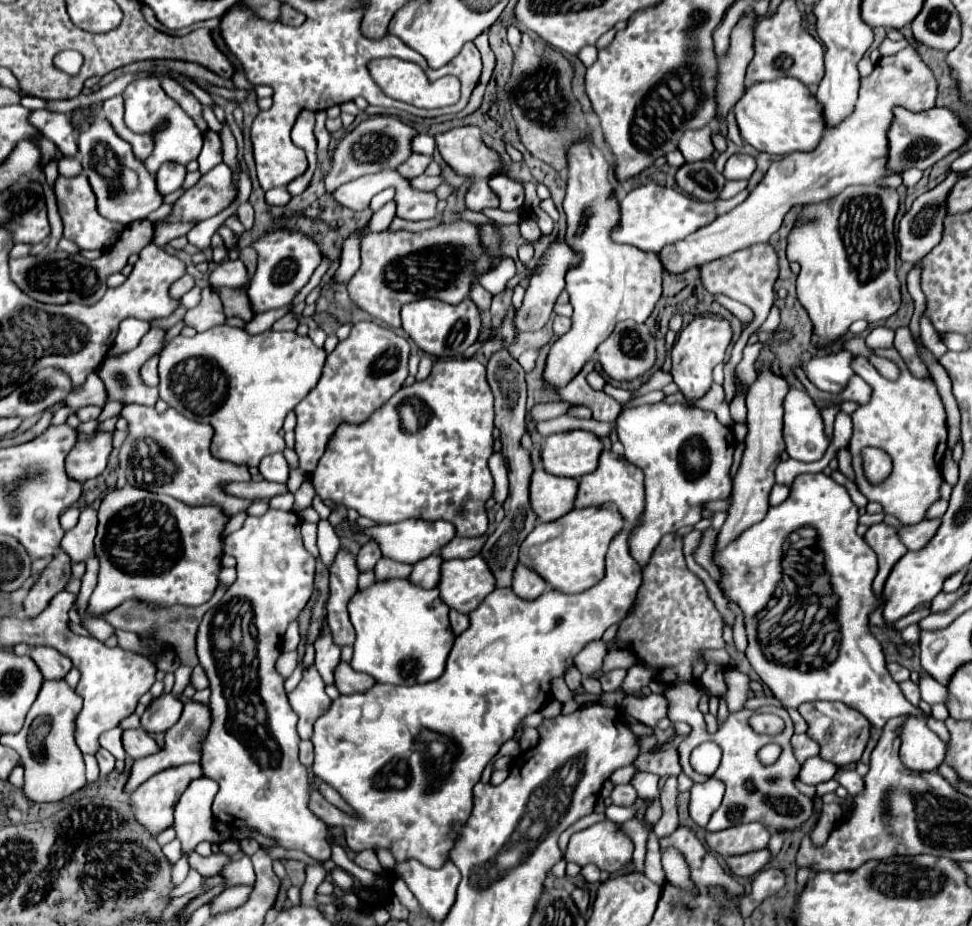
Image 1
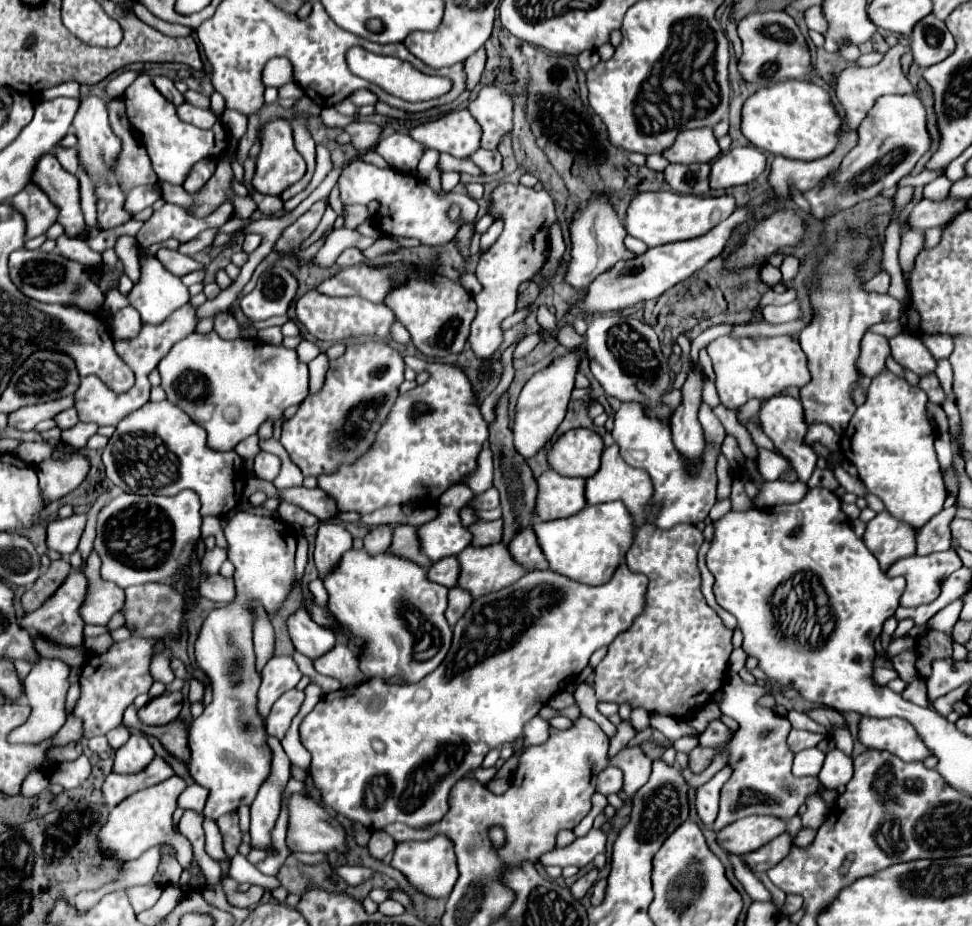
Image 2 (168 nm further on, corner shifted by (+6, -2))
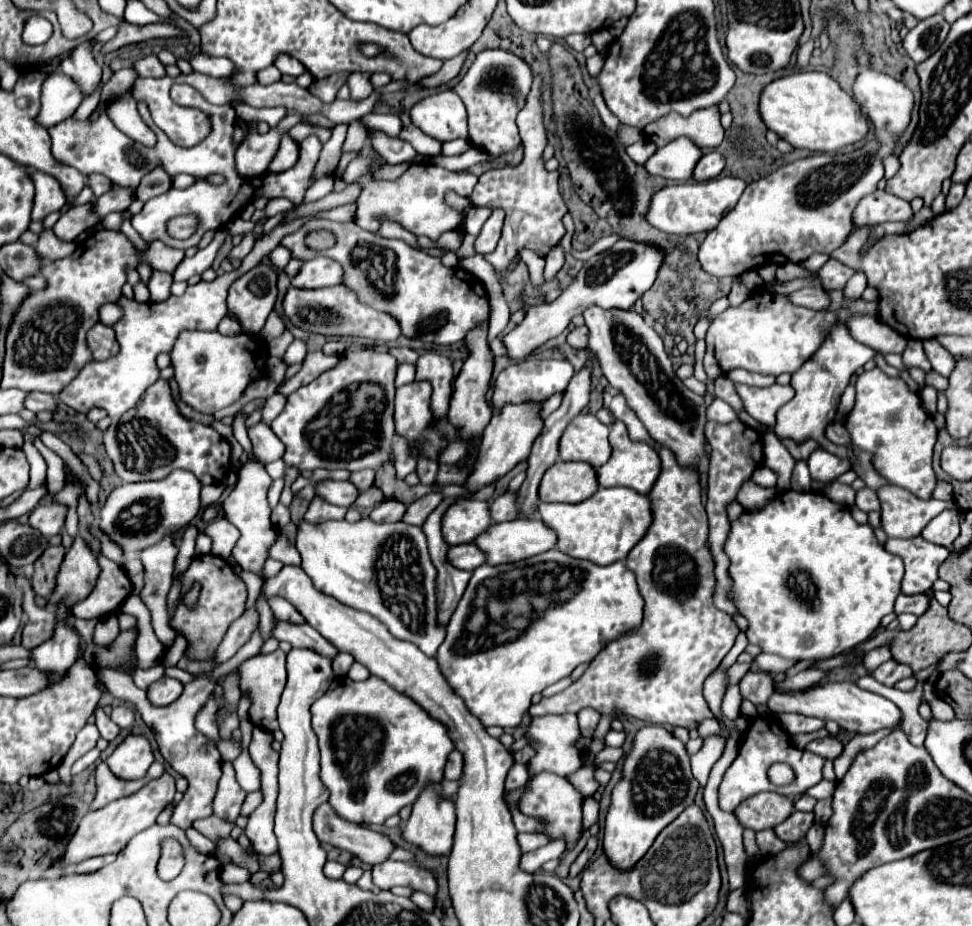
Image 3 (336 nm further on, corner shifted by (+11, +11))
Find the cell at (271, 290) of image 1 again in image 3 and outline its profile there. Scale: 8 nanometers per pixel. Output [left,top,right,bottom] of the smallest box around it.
[227,264,277,334]

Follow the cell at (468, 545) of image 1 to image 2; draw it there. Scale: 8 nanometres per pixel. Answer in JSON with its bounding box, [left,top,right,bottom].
[470,519,502,545]

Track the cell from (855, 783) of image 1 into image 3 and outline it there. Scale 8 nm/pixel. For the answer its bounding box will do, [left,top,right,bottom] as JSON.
[807,736,843,760]

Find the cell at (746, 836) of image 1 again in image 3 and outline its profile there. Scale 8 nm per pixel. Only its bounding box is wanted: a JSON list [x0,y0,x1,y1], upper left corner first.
[735,792,793,830]

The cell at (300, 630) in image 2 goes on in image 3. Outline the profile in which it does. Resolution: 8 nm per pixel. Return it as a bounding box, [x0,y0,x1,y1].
[267,596,305,624]

